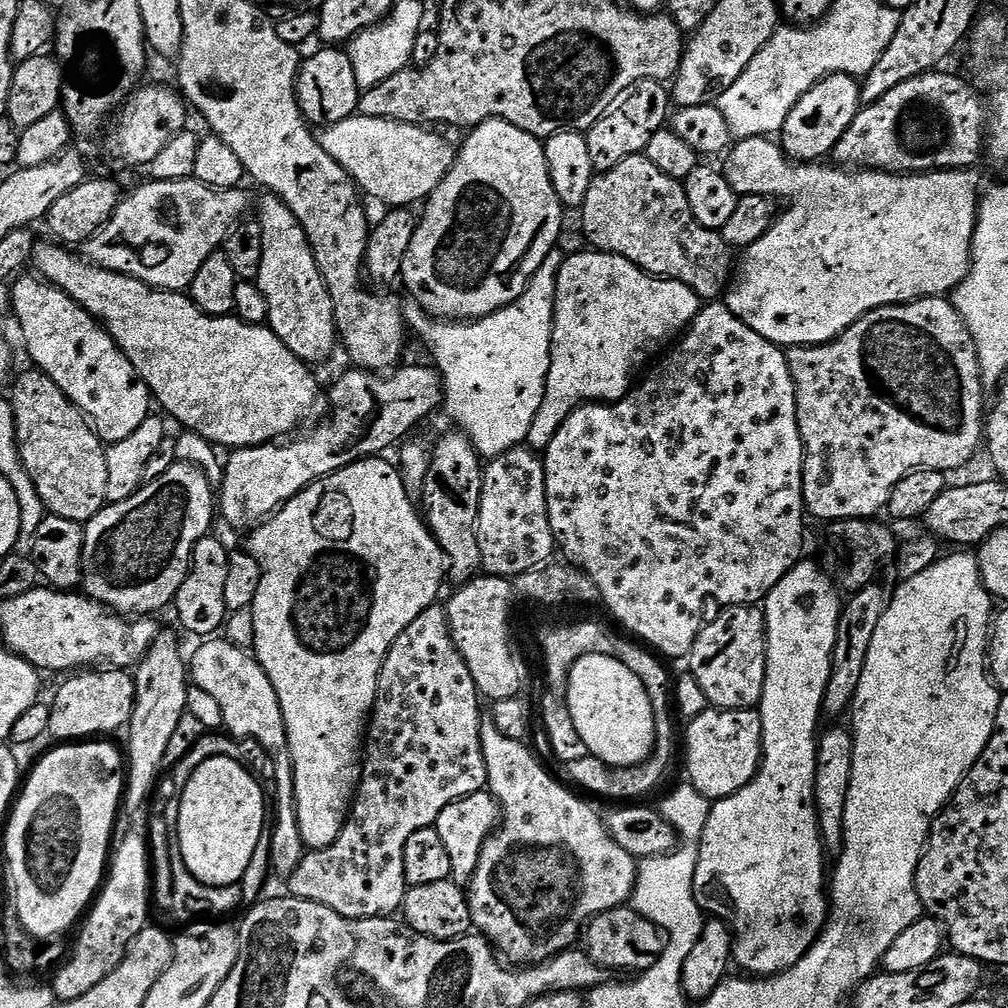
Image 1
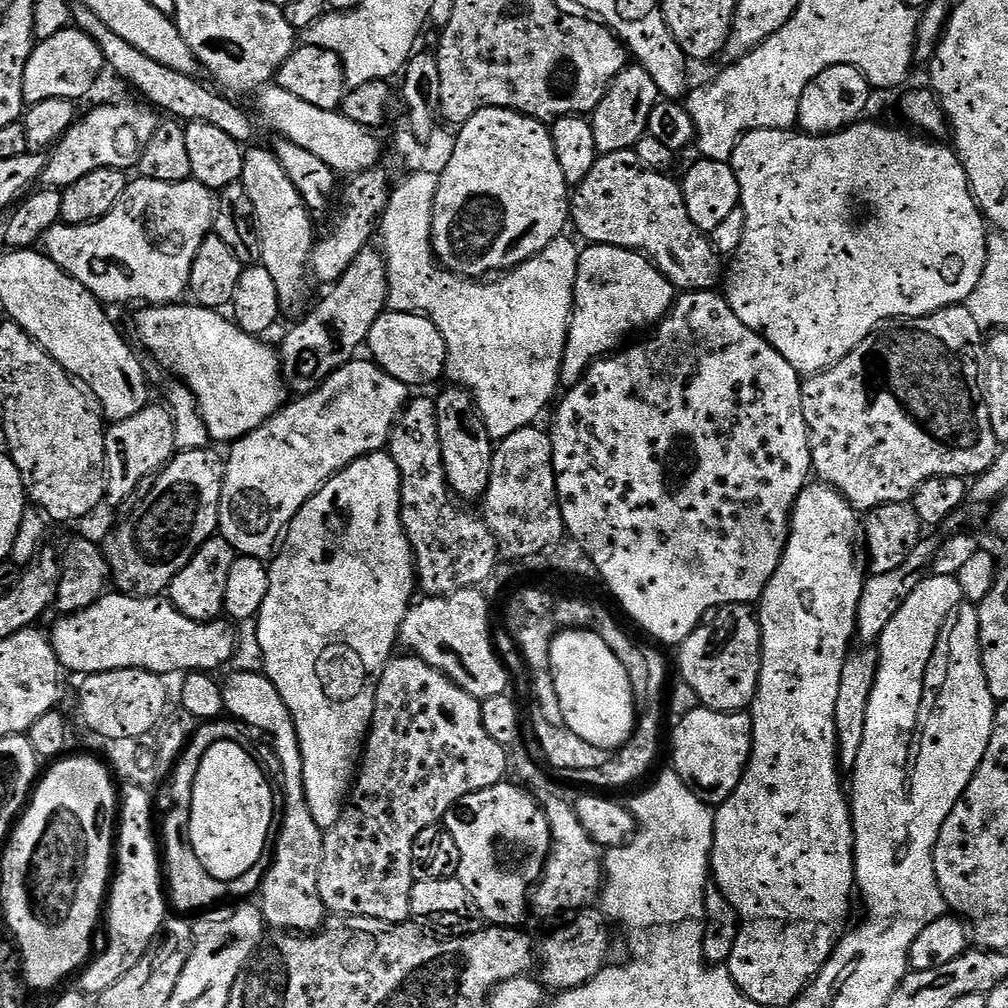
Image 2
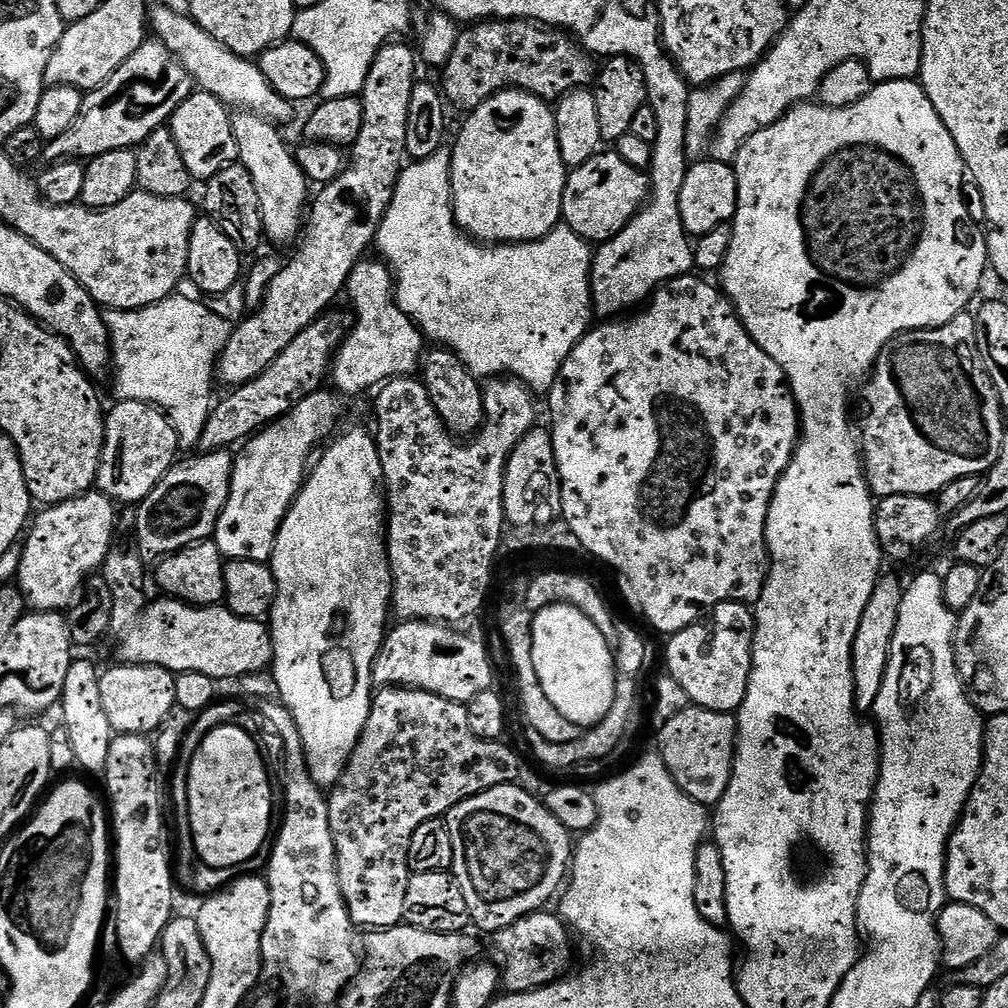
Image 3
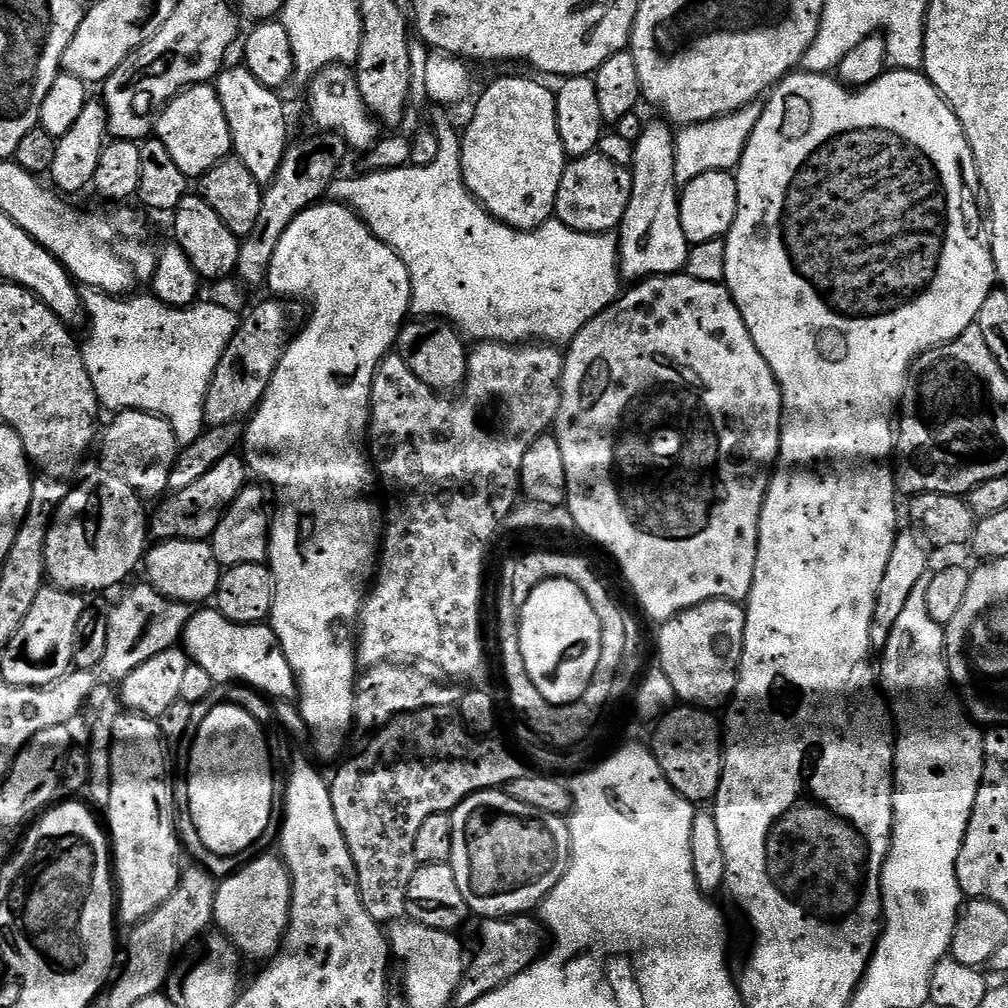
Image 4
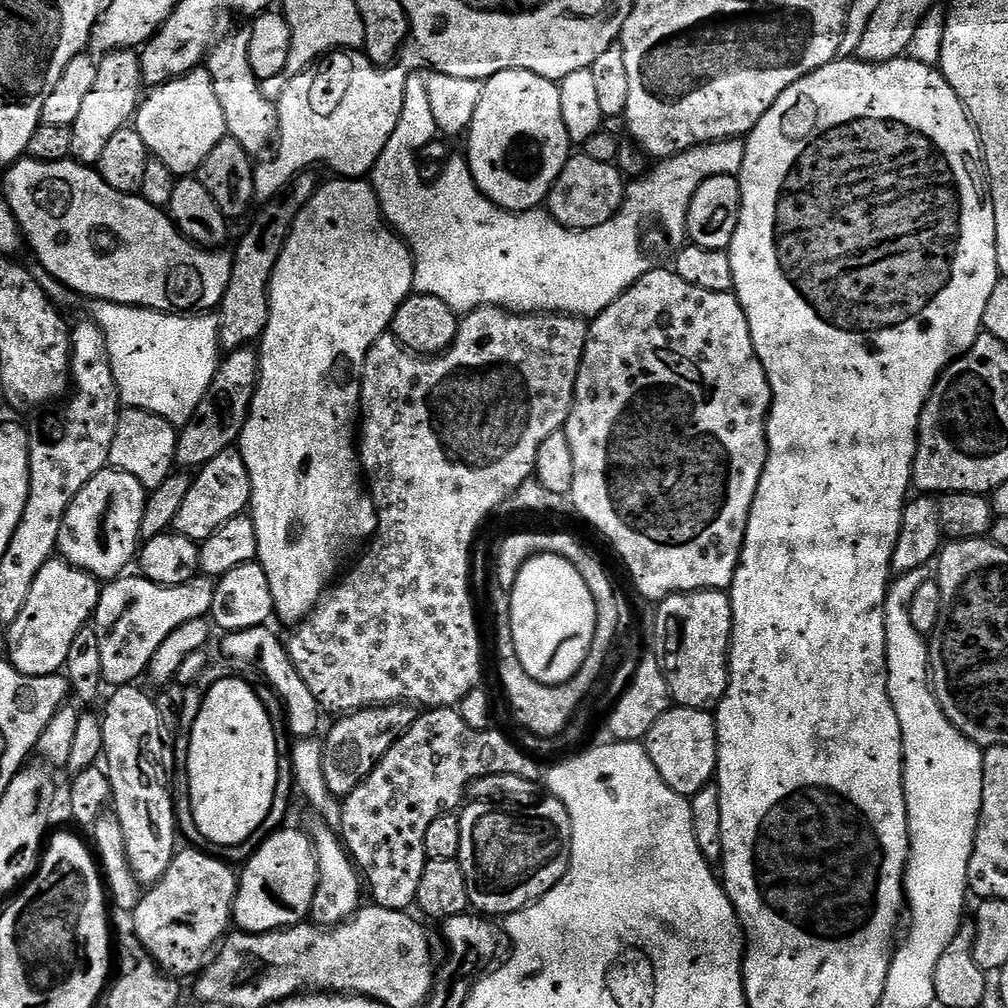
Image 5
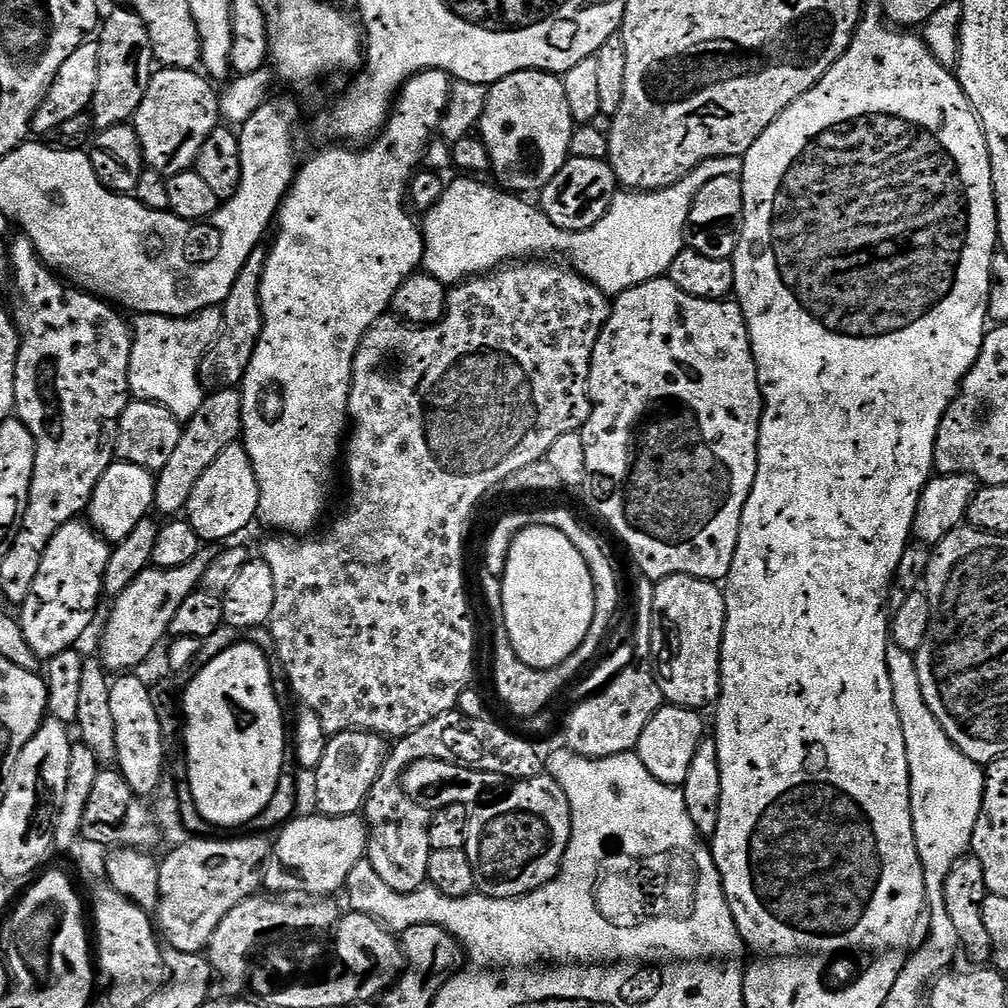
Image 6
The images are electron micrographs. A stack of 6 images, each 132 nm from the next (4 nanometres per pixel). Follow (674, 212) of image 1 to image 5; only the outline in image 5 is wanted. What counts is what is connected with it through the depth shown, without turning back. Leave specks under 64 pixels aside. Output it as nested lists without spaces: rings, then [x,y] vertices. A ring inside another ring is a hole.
[[[572,154],[550,190],[546,208],[563,228],[583,230],[610,222],[610,218],[614,218],[616,211],[624,205],[625,195],[626,180],[616,164],[598,162],[583,154]]]

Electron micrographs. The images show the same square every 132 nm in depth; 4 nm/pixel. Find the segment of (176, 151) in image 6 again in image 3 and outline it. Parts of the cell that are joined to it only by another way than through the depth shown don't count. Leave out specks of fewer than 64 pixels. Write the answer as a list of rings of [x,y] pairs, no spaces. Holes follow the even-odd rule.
[[[199,90],[193,91],[192,96],[186,98],[186,102],[182,102],[182,106],[178,106],[178,110],[174,110],[170,127],[174,134],[174,142],[178,142],[178,151],[182,153],[182,159],[186,162],[186,170],[190,170],[193,181],[212,180],[214,174],[218,174],[218,170],[226,170],[226,166],[237,163],[240,159],[238,142],[234,138],[232,129],[232,116],[226,105],[218,98],[214,98],[214,94]]]

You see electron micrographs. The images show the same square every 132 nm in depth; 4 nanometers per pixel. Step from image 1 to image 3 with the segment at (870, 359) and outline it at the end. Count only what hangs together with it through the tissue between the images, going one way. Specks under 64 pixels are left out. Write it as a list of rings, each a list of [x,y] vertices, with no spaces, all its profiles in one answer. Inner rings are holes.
[[[961,314],[937,328],[896,336],[878,354],[863,388],[864,413],[860,416],[860,428],[858,424],[858,443],[862,449],[864,476],[873,497],[932,498],[958,478],[983,477],[998,462],[1006,438],[1006,412],[1000,407],[1000,399],[980,357],[975,315]]]

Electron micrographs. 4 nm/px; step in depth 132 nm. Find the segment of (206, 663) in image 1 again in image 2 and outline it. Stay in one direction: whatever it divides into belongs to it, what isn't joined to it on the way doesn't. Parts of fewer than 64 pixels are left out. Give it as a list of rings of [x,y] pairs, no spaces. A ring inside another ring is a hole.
[[[232,672],[229,677],[229,680],[225,679],[222,684],[225,713],[272,736],[273,742],[276,743],[276,760],[280,763],[280,780],[284,783],[284,800],[282,796],[284,821],[281,824],[279,821],[278,824],[278,835],[274,840],[276,853],[273,854],[272,865],[269,866],[268,873],[260,884],[258,907],[269,929],[289,934],[312,934],[326,919],[326,909],[316,885],[322,866],[324,832],[318,826],[318,822],[314,822],[314,814],[310,814],[310,806],[306,802],[302,778],[302,750],[294,718],[267,676],[259,672]]]

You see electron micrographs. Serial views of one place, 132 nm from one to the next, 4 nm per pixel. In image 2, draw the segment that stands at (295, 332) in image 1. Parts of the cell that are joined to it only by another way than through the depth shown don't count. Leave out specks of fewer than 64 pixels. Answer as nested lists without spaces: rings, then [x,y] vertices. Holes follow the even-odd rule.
[[[249,147],[245,151],[239,183],[244,185],[246,194],[250,194],[250,203],[254,206],[256,229],[260,235],[260,264],[270,272],[270,276],[274,280],[281,309],[285,313],[300,311],[303,313],[305,311],[304,303],[308,300],[308,280],[310,281],[310,261],[314,243],[314,235],[312,236],[314,216],[304,205],[302,194],[298,194],[298,190],[294,190],[294,182],[290,182],[286,170],[282,170],[282,162],[278,162],[275,151],[268,149],[267,152],[264,148],[254,147]]]

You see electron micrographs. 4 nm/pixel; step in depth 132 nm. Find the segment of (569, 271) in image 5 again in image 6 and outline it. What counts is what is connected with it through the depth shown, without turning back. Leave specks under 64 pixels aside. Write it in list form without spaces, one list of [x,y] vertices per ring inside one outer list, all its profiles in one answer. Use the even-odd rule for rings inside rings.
[[[723,156],[722,158],[714,158],[702,162],[694,170],[690,170],[690,174],[686,174],[686,178],[682,178],[678,182],[674,182],[674,186],[666,186],[662,190],[654,190],[653,192],[638,192],[635,190],[617,191],[614,202],[610,206],[610,210],[606,210],[606,214],[598,222],[594,222],[594,226],[590,230],[582,230],[581,232],[567,232],[558,226],[554,226],[554,222],[550,222],[550,218],[546,218],[546,214],[535,203],[527,204],[527,199],[521,198],[519,195],[513,194],[503,187],[495,186],[491,188],[488,184],[483,184],[480,178],[464,178],[468,180],[456,180],[445,187],[441,200],[438,201],[433,208],[423,213],[422,231],[424,234],[424,258],[422,261],[423,271],[430,273],[434,278],[438,278],[446,286],[455,286],[461,280],[475,278],[481,274],[491,273],[493,270],[509,263],[524,262],[529,258],[560,258],[556,256],[565,256],[567,263],[571,265],[575,271],[581,276],[587,278],[591,284],[598,286],[603,292],[609,294],[619,294],[625,292],[628,288],[638,286],[647,280],[659,280],[665,275],[670,266],[670,262],[674,262],[674,258],[678,258],[678,254],[686,247],[686,229],[688,226],[688,215],[690,214],[690,206],[694,202],[694,198],[698,194],[698,190],[702,190],[702,186],[706,186],[706,182],[714,182],[714,178],[722,178],[723,176],[738,176],[744,173],[744,162],[738,156]]]

